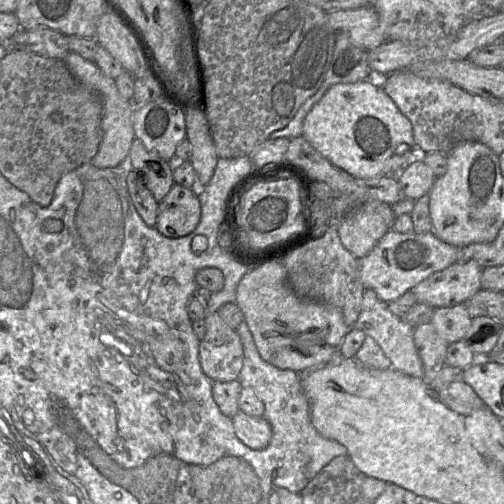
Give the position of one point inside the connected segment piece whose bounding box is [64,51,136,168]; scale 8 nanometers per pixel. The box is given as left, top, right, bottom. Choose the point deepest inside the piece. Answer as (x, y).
(118, 134)

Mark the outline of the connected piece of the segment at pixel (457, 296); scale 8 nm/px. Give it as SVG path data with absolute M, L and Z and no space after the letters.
M476 261L455 262L432 273L410 291L417 303L436 308L465 304L481 289L483 268Z

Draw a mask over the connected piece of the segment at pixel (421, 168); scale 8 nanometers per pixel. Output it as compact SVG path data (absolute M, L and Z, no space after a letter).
M416 160L397 175L404 197L411 200L428 194L435 179L432 170L422 160Z

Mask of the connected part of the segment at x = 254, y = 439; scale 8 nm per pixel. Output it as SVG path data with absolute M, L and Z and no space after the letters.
M239 410L232 418L235 434L247 447L263 450L272 439L272 427L264 417L251 417Z

